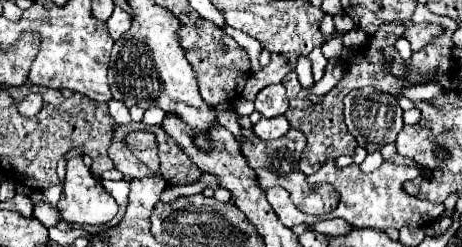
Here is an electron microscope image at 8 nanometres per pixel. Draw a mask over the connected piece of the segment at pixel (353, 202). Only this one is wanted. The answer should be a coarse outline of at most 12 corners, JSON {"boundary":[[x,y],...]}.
{"boundary":[[327,160],[339,206],[327,214],[353,228],[387,230],[435,222],[443,204],[403,192],[419,166],[383,162],[375,172]]}

